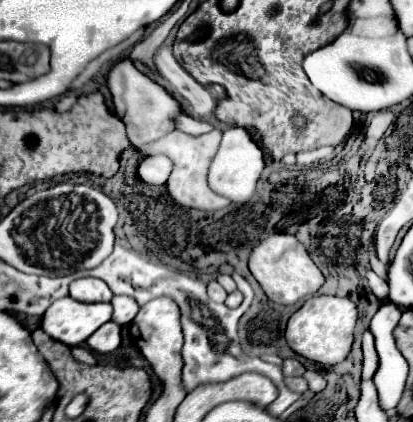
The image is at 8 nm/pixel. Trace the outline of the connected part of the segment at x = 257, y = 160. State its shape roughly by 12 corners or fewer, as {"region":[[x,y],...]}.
{"region":[[239,126],[227,128],[209,186],[235,204],[255,194],[263,152]]}

